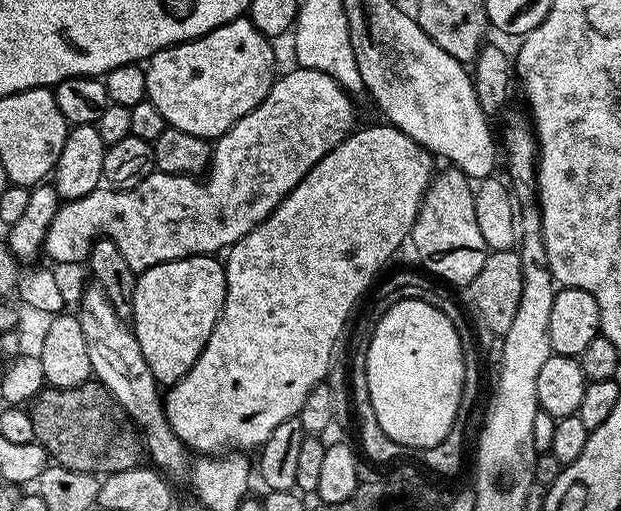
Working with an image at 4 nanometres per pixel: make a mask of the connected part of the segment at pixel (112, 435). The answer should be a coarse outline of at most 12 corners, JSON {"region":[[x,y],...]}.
{"region":[[98,381],[44,386],[29,410],[58,466],[140,466],[134,423]]}

